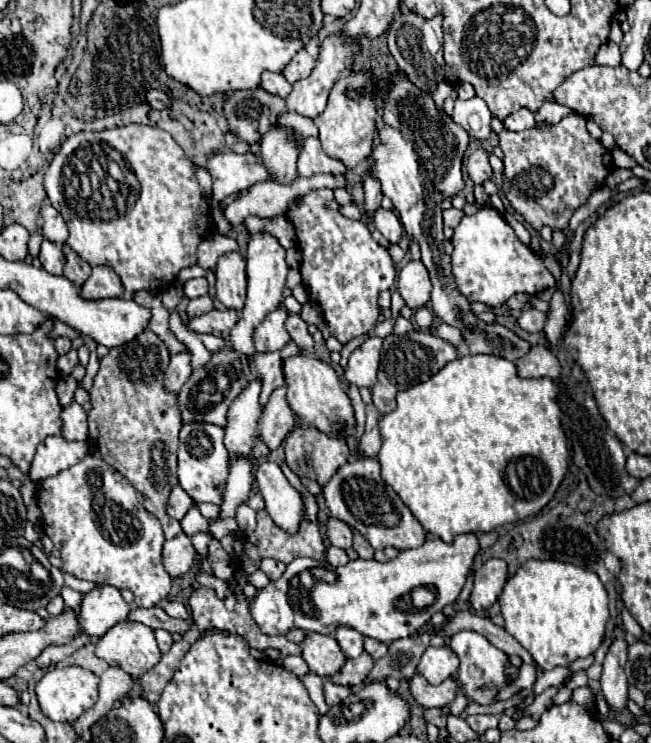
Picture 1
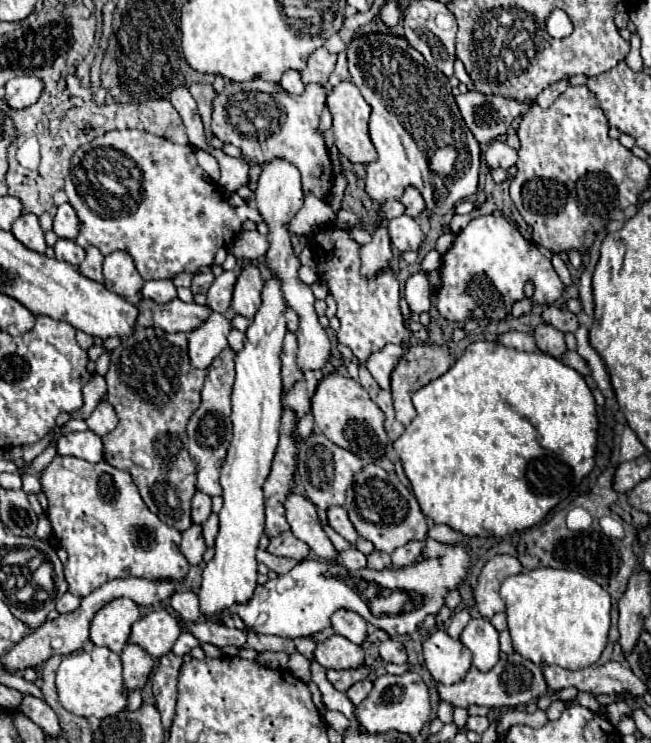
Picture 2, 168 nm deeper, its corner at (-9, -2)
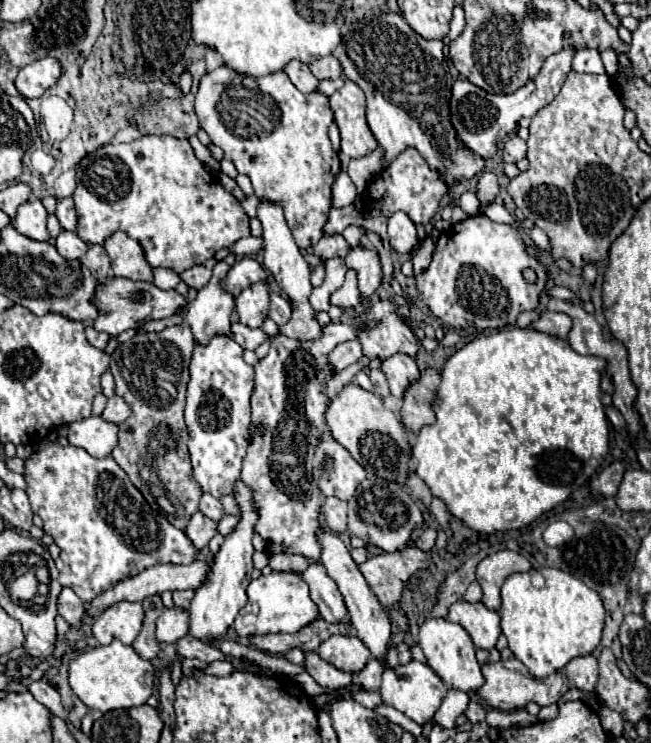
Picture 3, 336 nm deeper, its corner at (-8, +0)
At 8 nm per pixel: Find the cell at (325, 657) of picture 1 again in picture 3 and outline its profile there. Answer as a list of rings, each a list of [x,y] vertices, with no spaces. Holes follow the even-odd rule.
[[[331,635],[325,643],[321,643],[319,655],[333,667],[347,673],[359,673],[371,659],[369,649],[351,635]]]

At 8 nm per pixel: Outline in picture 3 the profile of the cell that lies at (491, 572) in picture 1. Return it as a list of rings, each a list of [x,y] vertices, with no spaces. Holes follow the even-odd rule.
[[[497,551],[493,555],[487,555],[479,567],[477,567],[477,581],[483,589],[483,603],[487,607],[499,609],[501,607],[501,585],[503,581],[519,571],[529,571],[531,563],[515,553],[515,551]]]

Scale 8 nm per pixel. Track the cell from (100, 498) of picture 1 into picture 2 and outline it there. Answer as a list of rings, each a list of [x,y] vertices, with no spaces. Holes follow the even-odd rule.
[[[54,457],[52,463],[40,473],[40,483],[42,483],[42,489],[48,497],[48,513],[46,517],[50,519],[50,525],[52,525],[52,531],[54,535],[58,537],[62,549],[68,553],[68,561],[64,565],[64,573],[66,573],[66,583],[70,585],[70,593],[76,595],[76,597],[86,597],[88,593],[92,593],[94,589],[98,589],[100,585],[104,585],[106,581],[112,581],[112,579],[128,579],[128,577],[142,577],[142,579],[152,579],[152,581],[182,581],[188,573],[188,561],[186,557],[182,557],[178,545],[180,545],[180,533],[178,529],[174,527],[168,527],[158,515],[154,515],[146,503],[142,501],[140,493],[138,493],[138,487],[136,483],[132,481],[132,477],[126,473],[126,471],[120,471],[120,469],[114,469],[112,465],[108,465],[106,461],[100,461],[96,465],[88,463],[88,461],[82,461],[82,459],[76,459],[76,457]]]

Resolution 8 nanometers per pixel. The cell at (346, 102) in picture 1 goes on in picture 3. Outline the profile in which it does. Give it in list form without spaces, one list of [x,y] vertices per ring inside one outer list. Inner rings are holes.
[[[353,81],[335,91],[331,97],[335,123],[339,125],[341,169],[347,169],[351,159],[365,157],[377,149],[377,141],[365,121],[365,95]]]

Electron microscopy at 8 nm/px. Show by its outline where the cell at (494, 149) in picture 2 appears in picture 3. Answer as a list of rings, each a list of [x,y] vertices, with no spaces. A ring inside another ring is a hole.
[[[517,135],[505,143],[505,149],[503,149],[505,163],[519,163],[525,155],[527,155],[527,143],[523,139],[519,139]]]

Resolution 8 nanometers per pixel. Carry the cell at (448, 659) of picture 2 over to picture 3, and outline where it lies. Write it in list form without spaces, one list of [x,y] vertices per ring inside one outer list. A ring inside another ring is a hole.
[[[427,619],[419,627],[417,643],[423,649],[427,663],[445,681],[447,687],[453,687],[453,689],[459,689],[465,693],[473,693],[485,683],[483,673],[481,673],[481,665],[475,659],[475,645],[469,639],[469,633],[459,623],[451,623],[447,619]]]

